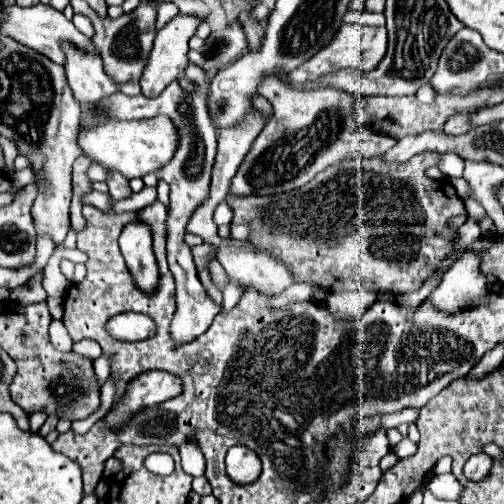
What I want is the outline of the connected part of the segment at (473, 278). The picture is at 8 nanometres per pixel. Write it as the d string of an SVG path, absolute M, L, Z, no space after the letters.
M464 252L458 262L444 274L440 286L428 296L428 300L440 308L440 310L446 310L446 312L458 312L458 310L464 310L466 306L474 306L474 304L480 304L480 300L484 294L489 291L487 286L486 277L480 271L481 255L478 252Z

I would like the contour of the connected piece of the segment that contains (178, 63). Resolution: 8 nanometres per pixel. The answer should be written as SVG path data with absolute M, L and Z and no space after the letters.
M178 14L164 28L158 30L156 40L154 40L154 48L150 52L150 60L148 60L146 68L144 68L144 76L140 78L140 86L142 86L144 96L158 96L170 82L184 76L186 66L188 66L188 40L196 34L196 28L202 22L204 20L200 16Z

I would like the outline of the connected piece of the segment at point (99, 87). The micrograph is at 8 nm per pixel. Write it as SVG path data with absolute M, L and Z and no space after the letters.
M64 42L62 50L66 56L64 72L74 92L74 98L80 104L98 102L118 90L116 84L110 80L110 76L104 72L98 54L84 52L82 48L76 48L70 42Z

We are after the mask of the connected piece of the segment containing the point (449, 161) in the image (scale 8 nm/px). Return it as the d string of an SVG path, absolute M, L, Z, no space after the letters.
M444 154L438 168L442 170L444 176L450 176L450 178L460 178L462 172L464 172L464 160L456 154Z

